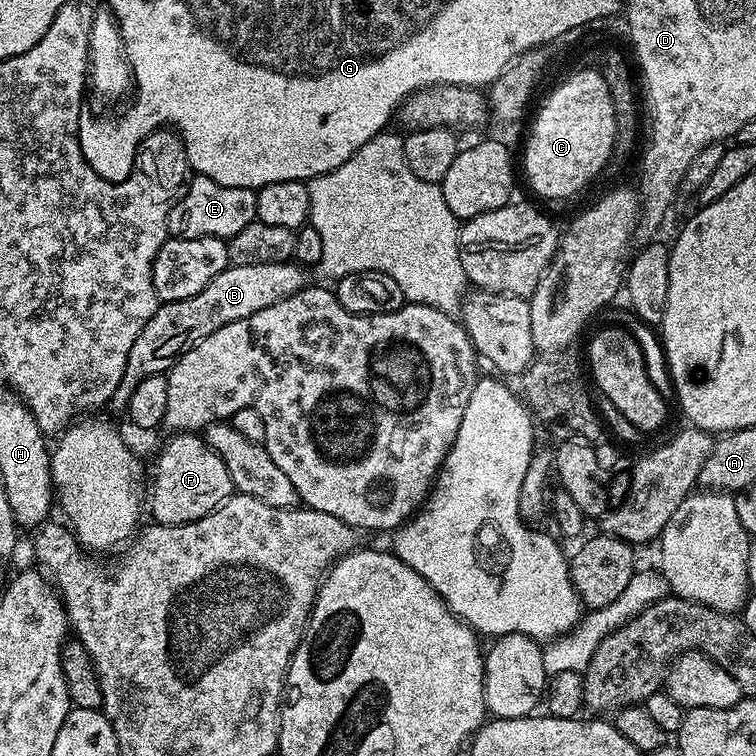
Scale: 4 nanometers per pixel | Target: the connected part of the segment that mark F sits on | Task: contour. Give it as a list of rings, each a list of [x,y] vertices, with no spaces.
[[[177,432],[169,435],[160,457],[156,460],[156,477],[150,480],[150,508],[152,504],[151,519],[158,524],[189,524],[216,508],[221,508],[233,495],[232,479],[226,470],[226,462],[218,458],[218,454],[204,441],[203,435],[191,432]]]

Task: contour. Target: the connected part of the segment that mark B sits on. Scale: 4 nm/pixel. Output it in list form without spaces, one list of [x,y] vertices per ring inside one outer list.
[[[296,262],[232,264],[224,268],[222,274],[218,274],[210,282],[206,282],[206,286],[202,286],[202,290],[198,290],[198,294],[194,294],[190,298],[161,303],[160,307],[156,309],[156,313],[146,322],[146,326],[142,326],[142,334],[138,334],[138,338],[134,338],[134,346],[130,346],[130,358],[126,358],[126,370],[122,374],[122,382],[118,382],[118,390],[114,390],[110,408],[123,413],[128,407],[130,394],[134,394],[134,390],[138,386],[138,382],[142,382],[142,378],[165,375],[176,365],[176,360],[182,353],[193,348],[198,342],[202,342],[202,338],[214,334],[214,330],[218,330],[230,322],[238,322],[238,318],[250,318],[250,314],[254,314],[258,310],[266,310],[266,306],[274,306],[274,302],[278,302],[282,298],[290,298],[290,294],[295,292],[301,292],[306,287],[304,273],[306,273],[305,269]]]

